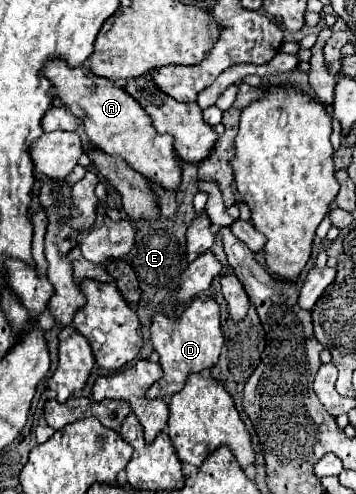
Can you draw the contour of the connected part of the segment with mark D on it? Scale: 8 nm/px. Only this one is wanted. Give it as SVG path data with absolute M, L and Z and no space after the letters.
M206 295L192 299L186 311L182 311L182 315L172 315L172 317L166 317L162 313L154 315L150 333L152 333L152 345L160 355L160 367L164 375L148 389L146 393L148 399L162 399L182 391L186 377L190 373L200 373L204 369L214 367L214 363L218 363L218 355L224 345L220 329L220 307L214 299Z

